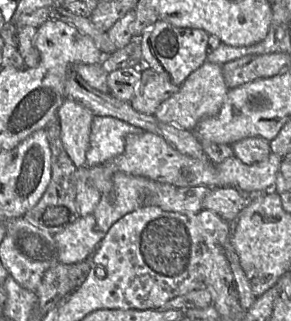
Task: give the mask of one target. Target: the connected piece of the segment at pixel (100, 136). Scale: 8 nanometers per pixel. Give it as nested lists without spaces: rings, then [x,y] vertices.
[[[94,116],[85,166],[108,164],[125,149],[126,137],[143,130],[113,117]]]

